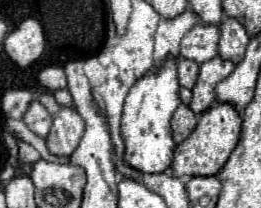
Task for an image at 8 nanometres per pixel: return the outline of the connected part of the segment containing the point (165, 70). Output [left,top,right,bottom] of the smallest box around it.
[122,55,180,173]

